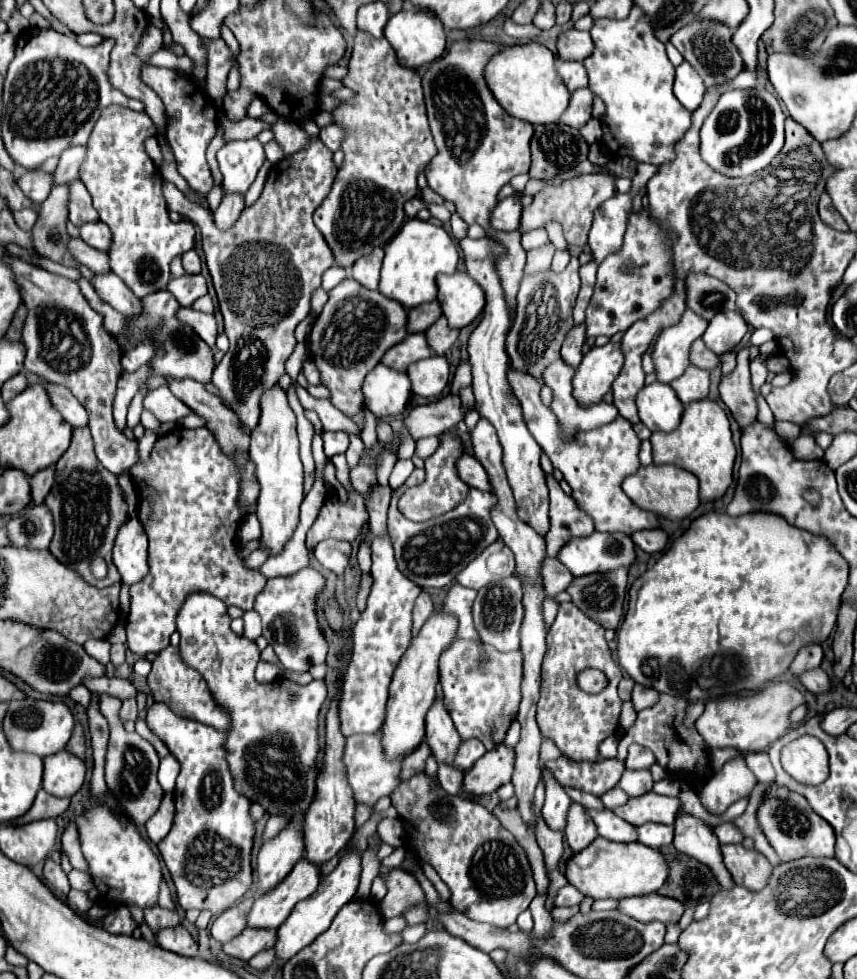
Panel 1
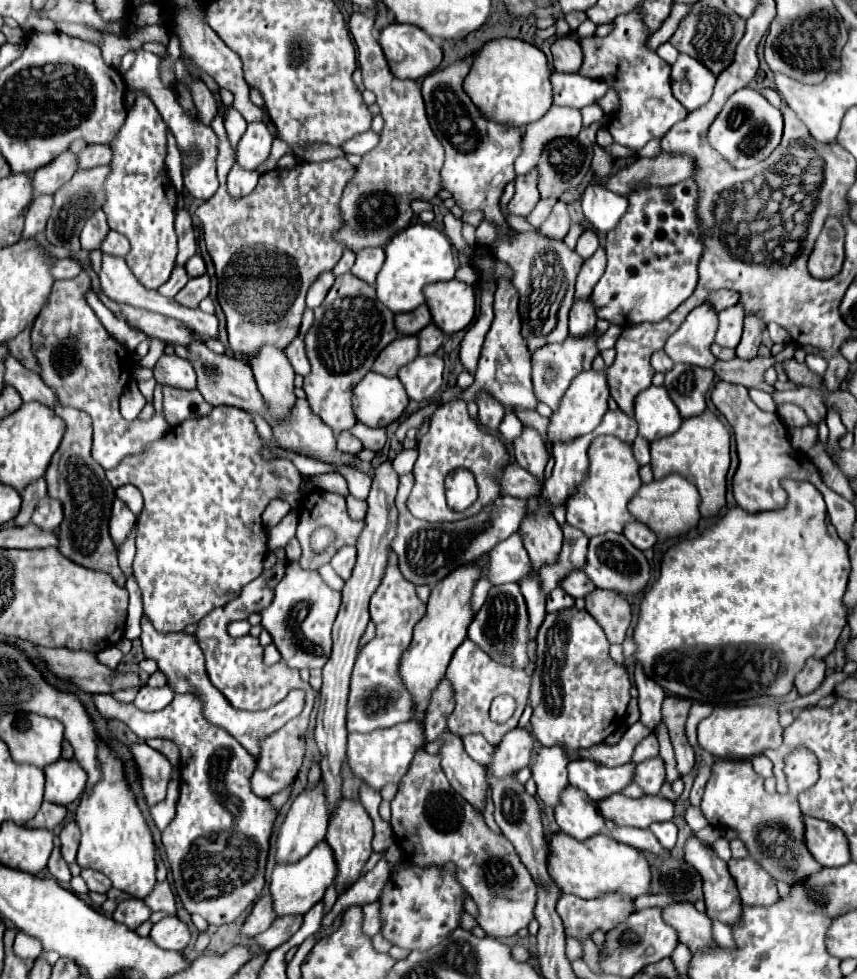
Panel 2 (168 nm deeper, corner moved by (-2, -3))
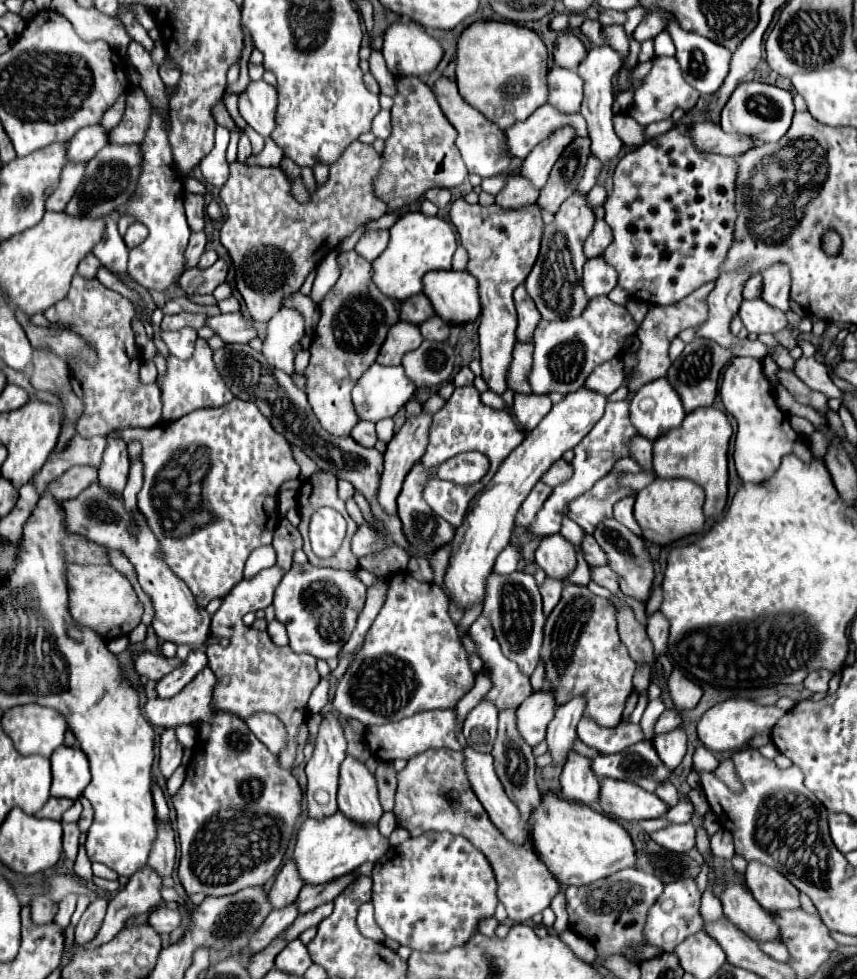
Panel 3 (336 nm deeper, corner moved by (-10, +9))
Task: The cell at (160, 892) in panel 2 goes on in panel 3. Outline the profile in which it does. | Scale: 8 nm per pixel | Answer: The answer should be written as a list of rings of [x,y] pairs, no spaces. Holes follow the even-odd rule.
[[[158,822],[158,840],[154,842],[152,854],[150,854],[150,868],[156,870],[160,878],[172,876],[174,872],[174,858],[176,858],[176,844],[174,844],[174,832],[170,824]]]

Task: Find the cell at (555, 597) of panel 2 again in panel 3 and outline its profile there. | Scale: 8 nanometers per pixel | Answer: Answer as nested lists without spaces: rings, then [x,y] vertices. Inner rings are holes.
[[[578,552],[578,566],[574,570],[574,574],[568,576],[568,580],[564,580],[564,584],[588,584],[590,582],[590,566],[586,564],[582,552]]]

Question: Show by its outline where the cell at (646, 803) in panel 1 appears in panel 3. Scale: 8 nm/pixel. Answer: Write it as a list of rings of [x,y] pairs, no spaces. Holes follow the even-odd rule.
[[[620,780],[600,782],[600,806],[608,816],[628,822],[662,818],[668,812],[668,804],[662,802],[656,794]]]

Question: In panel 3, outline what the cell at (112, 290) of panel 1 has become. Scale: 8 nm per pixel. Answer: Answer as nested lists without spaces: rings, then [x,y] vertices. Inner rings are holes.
[[[238,312],[208,316],[206,326],[212,328],[216,336],[222,338],[222,342],[238,342],[238,344],[244,342],[246,344],[250,338],[256,336],[254,328]]]

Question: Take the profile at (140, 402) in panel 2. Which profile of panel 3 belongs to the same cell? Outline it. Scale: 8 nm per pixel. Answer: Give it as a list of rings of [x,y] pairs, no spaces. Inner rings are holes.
[[[142,362],[142,366],[140,366],[140,382],[142,384],[156,382],[156,366],[154,366],[154,362]]]

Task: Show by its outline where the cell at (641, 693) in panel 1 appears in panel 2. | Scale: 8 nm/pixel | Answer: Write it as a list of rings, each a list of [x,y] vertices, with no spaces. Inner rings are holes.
[[[638,664],[634,670],[634,678],[636,678],[636,688],[638,688],[638,704],[640,704],[640,722],[646,724],[650,730],[656,728],[656,724],[660,724],[662,716],[660,716],[660,706],[662,700],[666,698],[666,692],[660,688],[660,684],[654,684],[654,680],[650,680],[644,672],[642,666]]]

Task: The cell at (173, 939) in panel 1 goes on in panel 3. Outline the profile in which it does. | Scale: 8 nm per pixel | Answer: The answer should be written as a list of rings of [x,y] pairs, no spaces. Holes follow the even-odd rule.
[[[160,904],[152,914],[150,914],[150,926],[158,934],[170,934],[182,924],[182,914],[178,910],[168,910],[164,904]]]

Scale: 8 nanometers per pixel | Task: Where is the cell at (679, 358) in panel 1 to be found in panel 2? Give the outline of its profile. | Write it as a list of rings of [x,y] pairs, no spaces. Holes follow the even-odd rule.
[[[704,302],[686,316],[684,324],[668,338],[664,350],[674,362],[710,368],[716,362],[716,356],[710,352],[716,330],[718,312]]]

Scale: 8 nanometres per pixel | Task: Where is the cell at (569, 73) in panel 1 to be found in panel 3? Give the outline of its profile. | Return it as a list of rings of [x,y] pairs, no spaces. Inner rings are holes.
[[[552,68],[548,74],[550,84],[550,98],[548,102],[554,104],[560,112],[578,112],[582,104],[582,88],[584,80],[576,70],[568,68]]]

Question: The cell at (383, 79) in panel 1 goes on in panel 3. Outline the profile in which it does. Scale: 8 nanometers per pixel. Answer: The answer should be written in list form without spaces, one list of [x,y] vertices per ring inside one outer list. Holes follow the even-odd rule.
[[[416,76],[396,78],[396,96],[392,106],[392,134],[386,138],[382,168],[374,178],[374,196],[388,204],[388,212],[418,202],[428,188],[456,188],[464,182],[468,170],[454,146],[454,126],[442,114],[436,96],[428,84]]]

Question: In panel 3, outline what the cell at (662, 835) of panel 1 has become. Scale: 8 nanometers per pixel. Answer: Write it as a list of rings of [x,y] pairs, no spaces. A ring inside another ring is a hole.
[[[678,802],[676,806],[672,806],[668,812],[666,812],[666,818],[672,822],[672,824],[686,824],[690,822],[690,816],[692,816],[692,804],[690,802]]]

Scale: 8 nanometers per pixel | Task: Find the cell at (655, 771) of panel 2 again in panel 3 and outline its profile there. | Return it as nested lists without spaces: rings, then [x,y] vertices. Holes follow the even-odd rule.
[[[676,728],[674,732],[654,736],[652,744],[654,744],[660,760],[664,762],[664,766],[672,772],[678,768],[678,764],[682,762],[684,754],[686,754],[686,732],[682,728]]]

